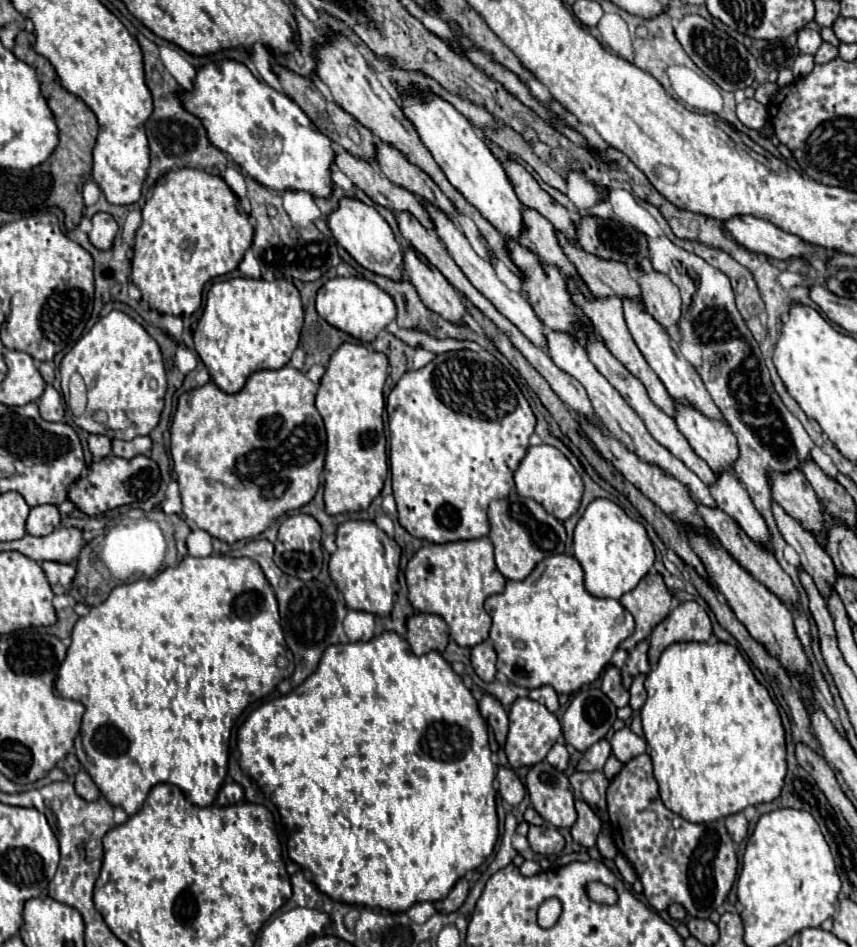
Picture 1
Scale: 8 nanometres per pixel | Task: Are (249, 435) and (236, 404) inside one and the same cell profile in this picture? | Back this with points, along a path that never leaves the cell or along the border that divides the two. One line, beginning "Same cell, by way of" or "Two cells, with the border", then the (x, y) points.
Same cell, by way of (239, 420)

